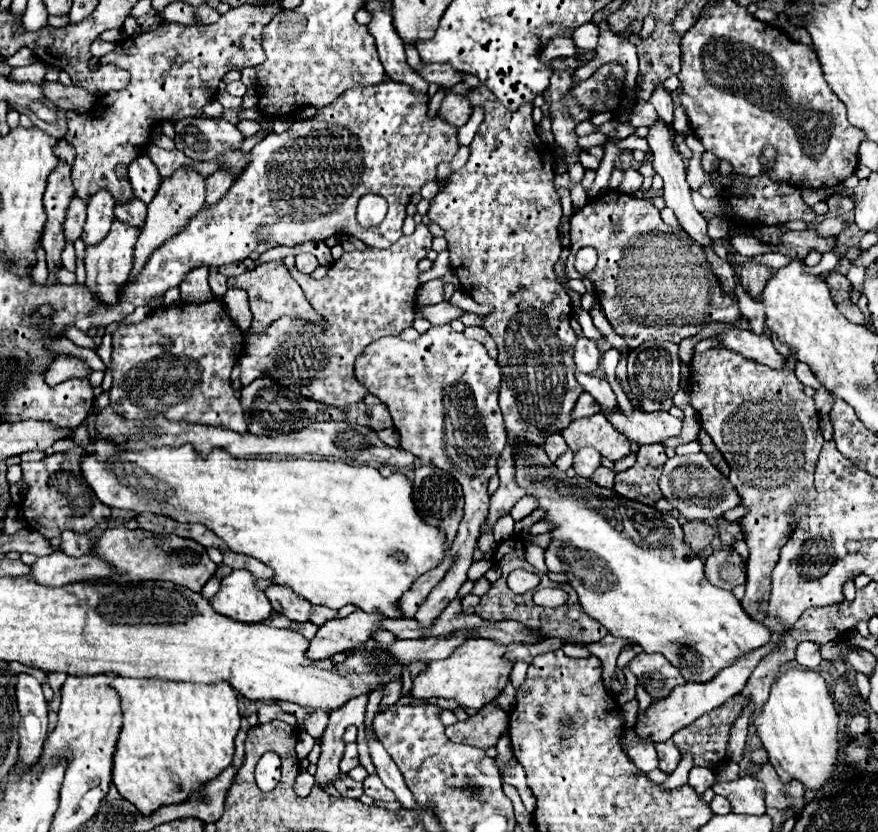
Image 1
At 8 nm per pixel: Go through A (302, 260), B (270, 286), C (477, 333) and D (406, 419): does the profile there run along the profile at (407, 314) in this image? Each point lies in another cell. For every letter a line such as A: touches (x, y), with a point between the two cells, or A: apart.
A: touches (301, 271)
B: touches (305, 296)
C: apart
D: touches (359, 354)

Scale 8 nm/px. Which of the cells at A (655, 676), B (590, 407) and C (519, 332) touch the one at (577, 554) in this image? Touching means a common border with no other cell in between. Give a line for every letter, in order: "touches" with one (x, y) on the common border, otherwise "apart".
A: touches (669, 662)
B: apart
C: touches (514, 465)

